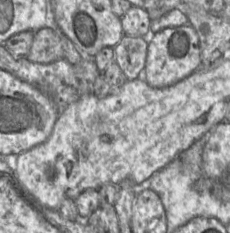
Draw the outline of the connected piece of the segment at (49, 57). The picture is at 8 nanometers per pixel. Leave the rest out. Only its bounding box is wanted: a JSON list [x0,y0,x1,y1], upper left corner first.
[26,27,64,64]

